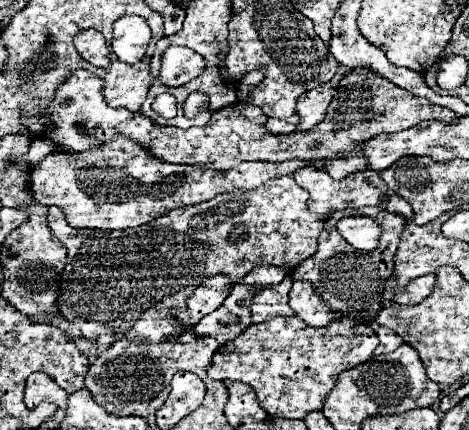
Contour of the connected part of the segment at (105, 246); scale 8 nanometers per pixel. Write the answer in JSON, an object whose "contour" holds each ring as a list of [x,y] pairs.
{"contour":[[[276,177],[272,181],[262,183],[258,189],[234,189],[230,193],[216,195],[208,203],[172,209],[168,213],[168,225],[152,221],[136,229],[122,229],[120,233],[74,229],[66,223],[62,209],[50,207],[48,227],[52,231],[52,237],[58,243],[62,243],[68,251],[66,267],[62,271],[60,281],[60,295],[56,299],[58,311],[66,321],[78,325],[82,335],[92,343],[112,345],[120,339],[132,343],[168,341],[170,335],[180,333],[182,329],[188,329],[192,325],[198,325],[202,317],[216,311],[230,295],[232,283],[238,281],[238,277],[244,277],[256,265],[296,267],[314,253],[324,219],[310,213],[306,201],[306,189],[302,189],[292,177]]]}

